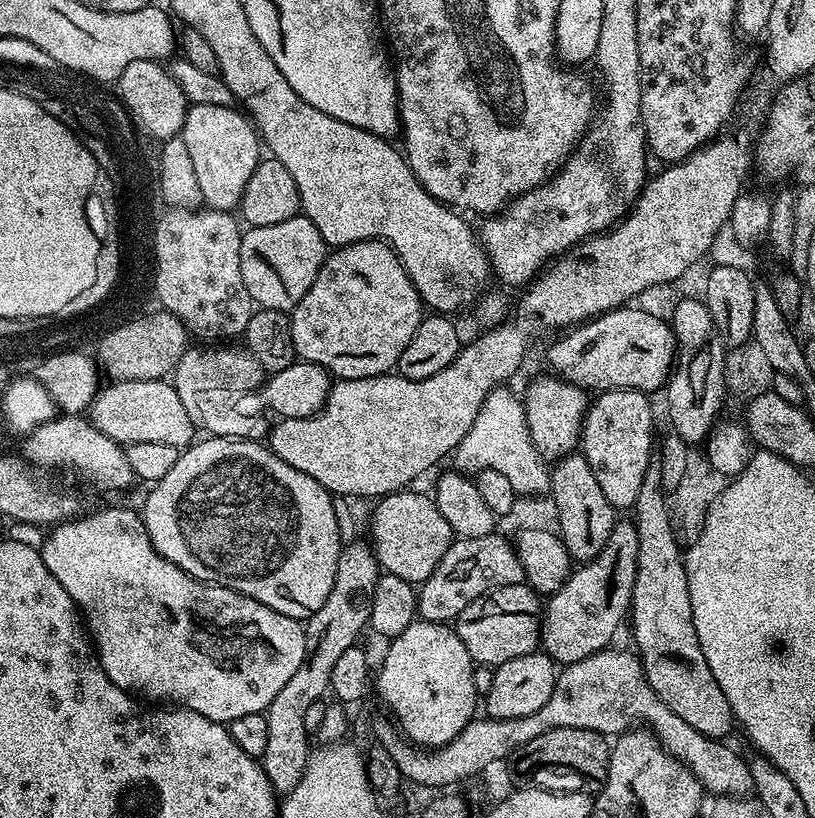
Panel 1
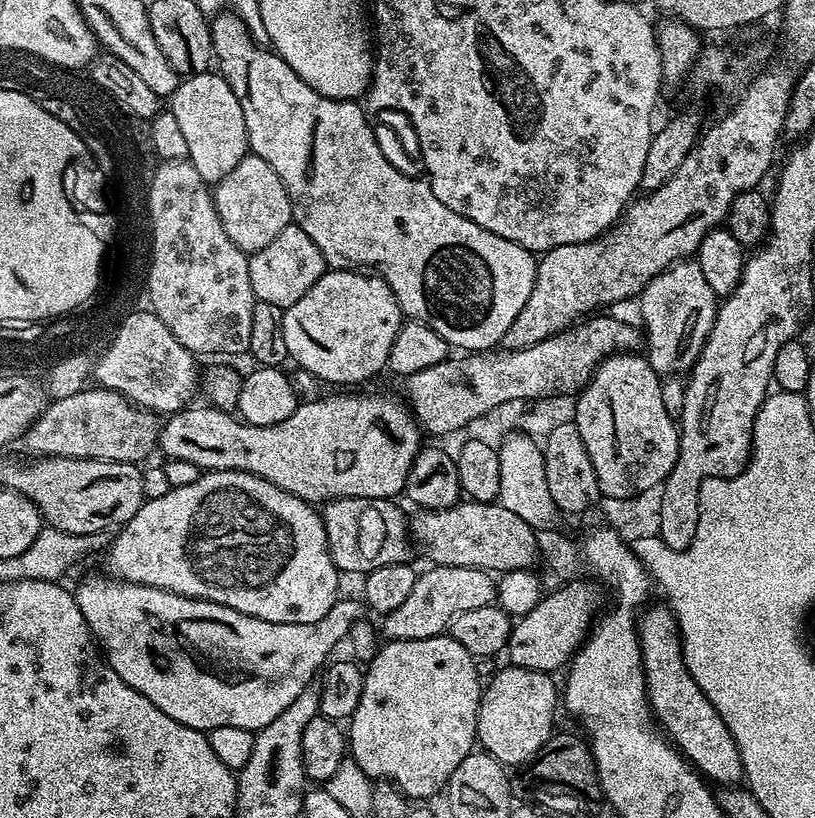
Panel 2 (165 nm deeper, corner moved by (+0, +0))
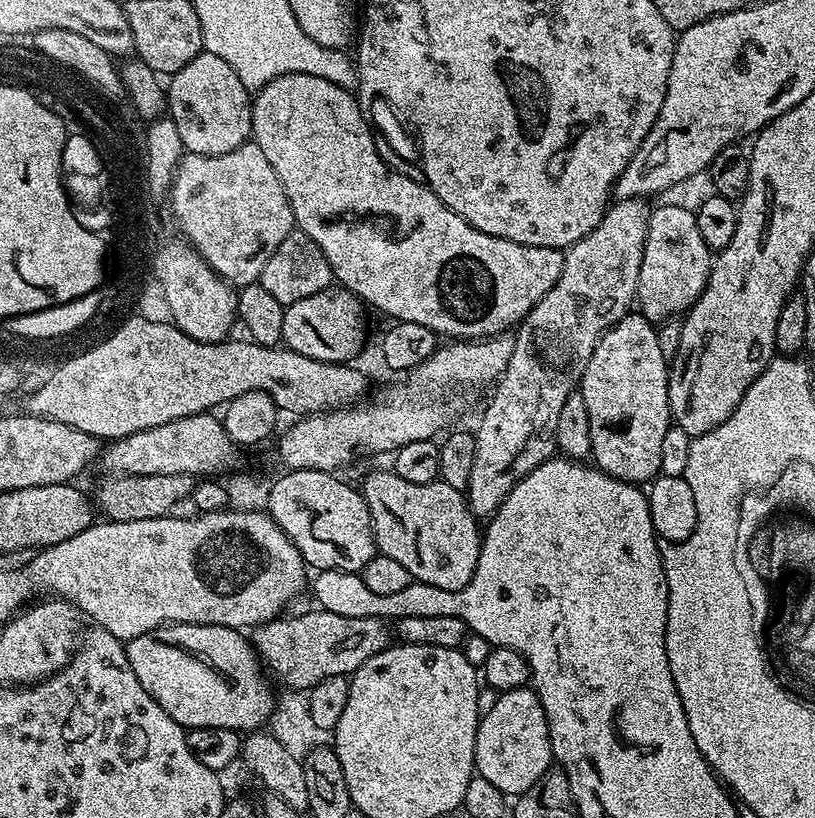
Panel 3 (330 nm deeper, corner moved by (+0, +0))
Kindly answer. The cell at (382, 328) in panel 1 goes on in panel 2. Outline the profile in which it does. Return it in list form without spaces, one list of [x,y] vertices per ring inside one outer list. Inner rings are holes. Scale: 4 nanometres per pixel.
[[[332,268],[326,270],[318,278],[318,282],[314,282],[314,286],[310,286],[310,290],[306,290],[306,294],[302,294],[302,298],[298,298],[298,302],[294,302],[289,308],[284,309],[284,317],[282,318],[282,334],[286,334],[286,350],[290,357],[291,363],[296,363],[303,371],[315,376],[317,381],[328,384],[344,384],[340,386],[360,386],[363,380],[368,380],[371,376],[376,376],[381,371],[387,369],[388,359],[390,358],[390,346],[394,346],[394,338],[398,338],[398,330],[402,323],[402,313],[400,311],[400,303],[394,294],[394,290],[390,290],[390,286],[385,282],[383,276],[373,274],[368,270],[353,270],[352,268]]]

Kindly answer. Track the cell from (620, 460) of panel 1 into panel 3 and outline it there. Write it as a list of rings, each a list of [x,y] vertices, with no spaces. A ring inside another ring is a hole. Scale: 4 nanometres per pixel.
[[[629,314],[622,317],[600,339],[578,385],[578,391],[586,402],[586,414],[590,414],[591,459],[599,471],[637,486],[647,485],[647,480],[659,474],[660,463],[664,460],[664,439],[668,436],[668,424],[670,428],[673,423],[668,405],[669,367],[670,361],[658,347],[658,334],[653,321],[647,320],[645,316]]]

